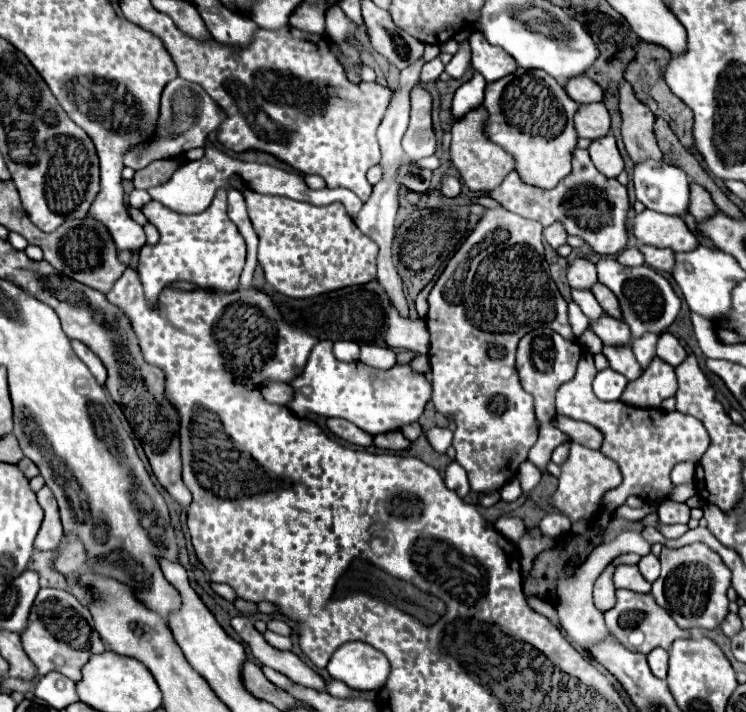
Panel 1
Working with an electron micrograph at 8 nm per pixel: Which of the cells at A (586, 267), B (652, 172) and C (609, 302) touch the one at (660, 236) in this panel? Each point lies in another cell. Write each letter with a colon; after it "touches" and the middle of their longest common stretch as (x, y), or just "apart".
A: apart
B: touches (664, 213)
C: apart

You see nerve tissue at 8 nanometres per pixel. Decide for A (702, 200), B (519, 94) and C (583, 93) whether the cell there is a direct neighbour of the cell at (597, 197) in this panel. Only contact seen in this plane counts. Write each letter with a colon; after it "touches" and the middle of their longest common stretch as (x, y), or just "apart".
A: apart
B: touches (542, 187)
C: apart

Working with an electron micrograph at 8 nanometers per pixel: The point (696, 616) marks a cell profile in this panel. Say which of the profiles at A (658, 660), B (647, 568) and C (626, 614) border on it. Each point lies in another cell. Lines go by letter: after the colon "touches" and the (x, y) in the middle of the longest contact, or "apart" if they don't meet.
A: apart
B: touches (660, 570)
C: touches (668, 613)

